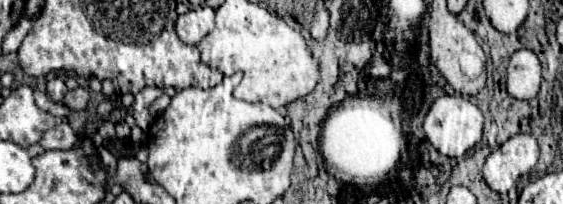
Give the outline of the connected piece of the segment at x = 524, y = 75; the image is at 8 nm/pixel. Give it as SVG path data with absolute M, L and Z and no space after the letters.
M520 49L510 57L506 87L516 99L532 99L538 95L542 81L542 67L530 49Z

